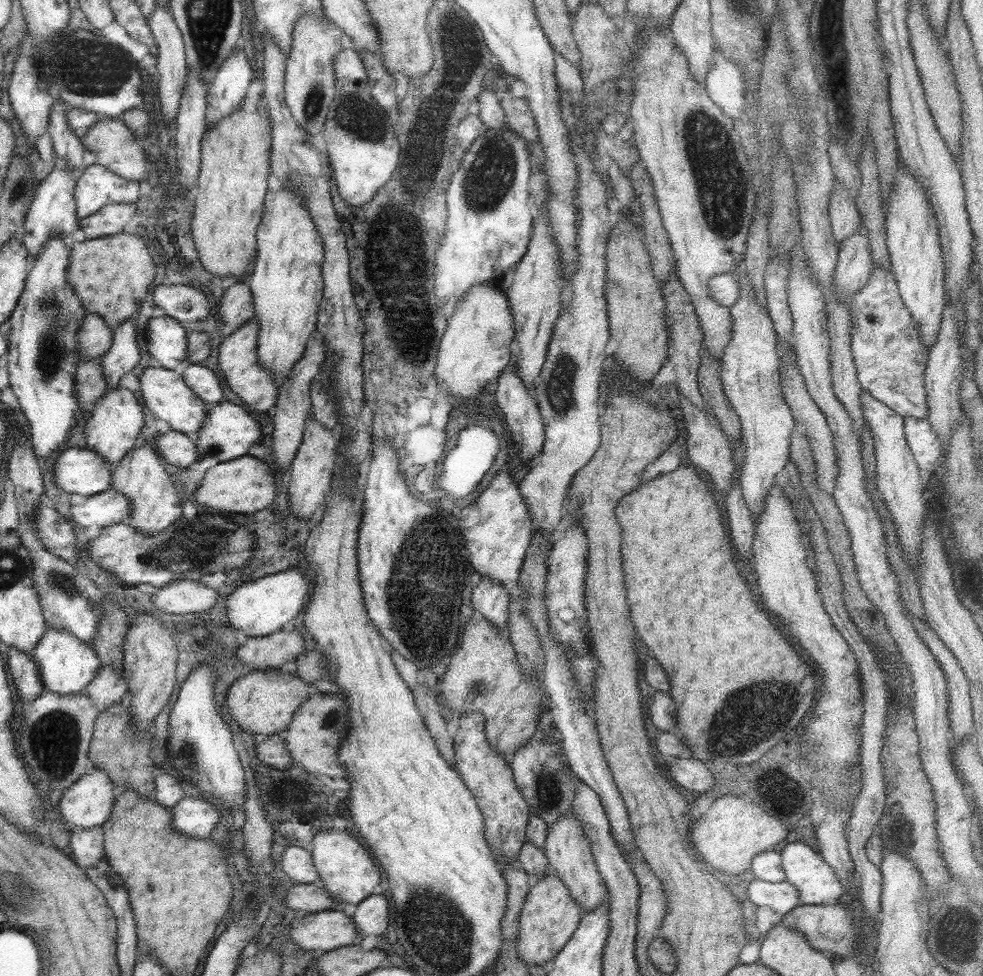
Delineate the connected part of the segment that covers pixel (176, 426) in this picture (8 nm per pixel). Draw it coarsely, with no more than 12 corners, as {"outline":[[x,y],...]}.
{"outline":[[145,367],[137,398],[147,416],[194,440],[209,406],[182,376]]}

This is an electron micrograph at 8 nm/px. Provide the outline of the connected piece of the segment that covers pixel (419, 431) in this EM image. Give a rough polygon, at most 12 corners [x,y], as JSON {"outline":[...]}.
{"outline":[[419,426],[403,442],[415,466],[435,462],[445,448],[445,434]]}

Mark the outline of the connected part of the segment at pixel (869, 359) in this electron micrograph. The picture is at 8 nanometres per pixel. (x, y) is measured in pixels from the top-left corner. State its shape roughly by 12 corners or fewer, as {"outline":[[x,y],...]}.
{"outline":[[891,270],[846,301],[860,388],[925,419],[927,350]]}

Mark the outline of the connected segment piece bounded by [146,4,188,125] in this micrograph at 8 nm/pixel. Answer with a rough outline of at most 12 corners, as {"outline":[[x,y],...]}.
{"outline":[[156,4],[155,43],[162,121],[174,124],[188,74],[181,33]]}

